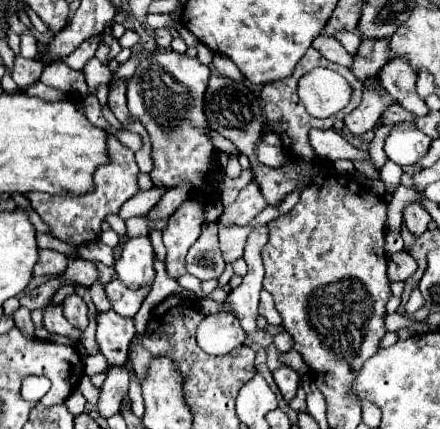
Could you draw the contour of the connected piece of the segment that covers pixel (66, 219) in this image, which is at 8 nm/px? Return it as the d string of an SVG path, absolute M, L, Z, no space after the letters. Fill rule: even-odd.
M114 135L108 137L108 149L110 149L110 163L98 167L96 171L96 189L92 193L86 193L82 197L54 197L48 193L30 193L30 205L32 209L48 223L54 237L60 241L66 241L70 245L84 245L90 241L96 241L100 235L100 223L110 215L118 213L120 207L138 193L138 165L134 159L134 153L124 147Z

